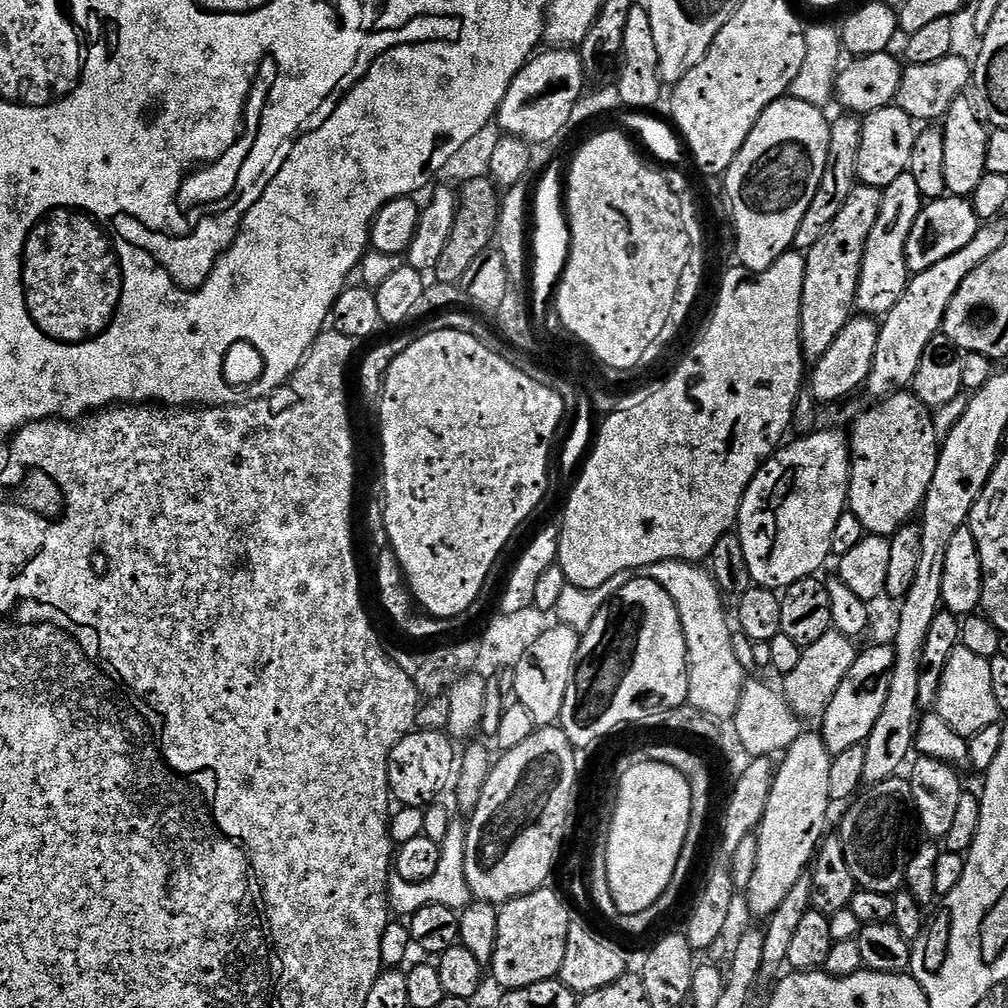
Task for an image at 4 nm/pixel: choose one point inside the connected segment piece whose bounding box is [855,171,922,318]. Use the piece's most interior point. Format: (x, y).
(884, 276)

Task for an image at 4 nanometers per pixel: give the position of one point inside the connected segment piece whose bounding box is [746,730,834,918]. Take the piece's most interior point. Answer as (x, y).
(796, 816)

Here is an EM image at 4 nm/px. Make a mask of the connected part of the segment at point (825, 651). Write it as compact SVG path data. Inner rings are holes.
M832 628L820 640L816 640L814 644L802 650L798 666L786 674L782 680L784 682L782 693L797 716L806 720L810 720L812 716L821 717L828 708L830 698L837 692L838 686L842 684L842 679L849 673L856 661L858 648L855 648L853 644L855 643L851 637L846 637Z

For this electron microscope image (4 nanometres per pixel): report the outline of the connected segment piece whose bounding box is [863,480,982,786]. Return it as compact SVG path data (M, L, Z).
M930 482L930 490L924 499L922 517L919 521L922 538L922 558L918 561L918 574L914 574L914 586L904 596L898 608L896 624L896 664L888 681L888 693L882 715L875 723L874 730L865 741L867 756L865 761L864 784L871 786L891 780L906 762L915 747L915 725L918 718L920 660L924 644L930 634L935 616L942 611L942 574L946 570L946 550L954 534L968 523L968 515L978 502L982 490L954 486L954 482Z

